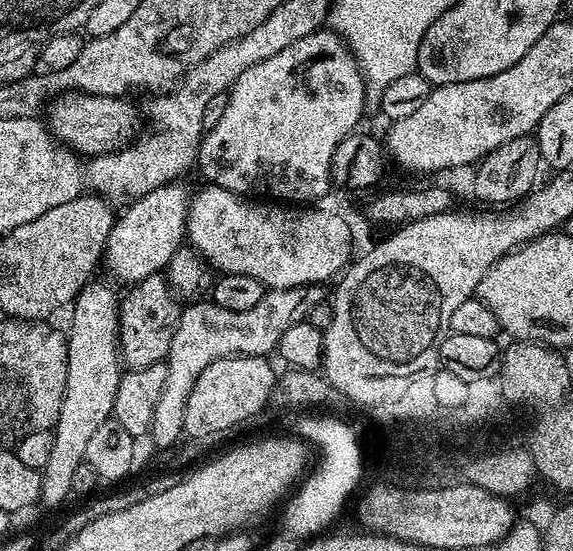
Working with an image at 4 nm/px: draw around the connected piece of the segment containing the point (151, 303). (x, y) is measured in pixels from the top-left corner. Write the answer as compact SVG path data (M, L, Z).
M160 273L147 276L142 282L132 283L126 290L129 291L123 294L117 307L119 354L124 365L130 370L138 370L164 362L169 356L177 318L182 312L178 299Z

